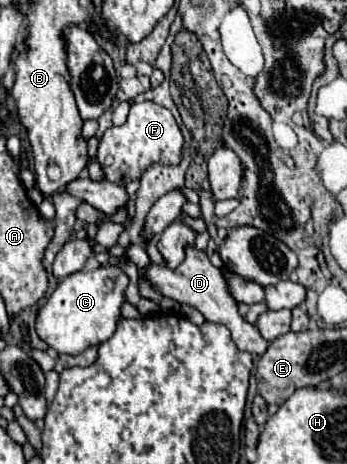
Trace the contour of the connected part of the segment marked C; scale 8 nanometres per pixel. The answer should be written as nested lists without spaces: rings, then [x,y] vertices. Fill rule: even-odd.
[[[100,266],[96,270],[80,270],[66,276],[36,316],[36,334],[58,354],[80,354],[86,346],[102,344],[114,334],[120,320],[120,306],[126,300],[124,292],[128,276],[120,268]]]

